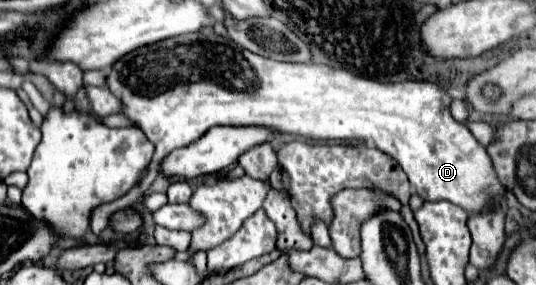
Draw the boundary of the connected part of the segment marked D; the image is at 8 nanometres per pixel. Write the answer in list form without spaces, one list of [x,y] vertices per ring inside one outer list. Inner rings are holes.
[[[208,32],[208,34],[184,34],[184,36],[176,36],[176,38],[168,38],[168,40],[160,40],[156,44],[148,44],[148,46],[142,46],[142,48],[136,48],[134,52],[122,56],[120,60],[116,60],[110,68],[110,72],[106,74],[106,88],[122,102],[122,114],[136,126],[140,128],[148,140],[154,144],[156,152],[152,156],[152,162],[148,166],[148,172],[144,176],[144,180],[148,182],[154,182],[156,176],[158,176],[158,170],[160,170],[160,164],[162,160],[176,148],[182,148],[182,146],[190,146],[194,140],[198,140],[206,130],[210,130],[212,126],[250,126],[250,124],[256,124],[256,126],[268,126],[268,128],[276,128],[284,134],[298,134],[298,136],[308,136],[308,138],[316,138],[316,140],[348,140],[348,142],[364,142],[364,144],[370,144],[378,150],[382,150],[384,154],[392,156],[400,166],[402,170],[406,172],[408,180],[410,180],[410,186],[412,186],[412,192],[416,192],[420,198],[424,200],[448,200],[460,208],[464,208],[468,214],[472,212],[480,212],[480,210],[486,210],[488,206],[492,206],[498,198],[504,196],[504,186],[498,182],[496,178],[496,172],[494,172],[494,166],[492,166],[492,160],[488,156],[488,152],[478,144],[478,140],[472,136],[472,132],[468,130],[466,124],[460,124],[452,118],[450,114],[450,102],[452,98],[448,96],[448,92],[434,84],[434,82],[402,82],[402,84],[380,84],[376,80],[368,80],[368,78],[362,78],[362,76],[356,76],[356,74],[350,74],[348,70],[344,68],[332,68],[332,66],[326,66],[326,64],[288,64],[288,62],[278,62],[278,60],[268,60],[264,56],[258,56],[254,52],[248,52],[244,50],[242,46],[236,46],[230,38],[222,38],[214,32]]]

